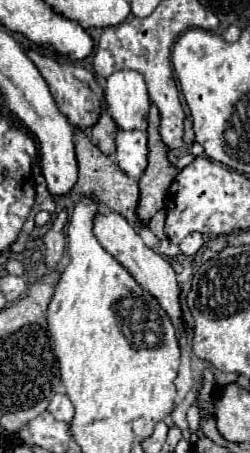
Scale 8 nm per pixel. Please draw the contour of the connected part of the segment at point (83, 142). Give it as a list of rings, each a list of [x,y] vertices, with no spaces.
[[[75,128],[75,154],[77,154],[77,166],[79,166],[79,180],[73,186],[73,192],[93,198],[95,202],[107,206],[109,210],[121,214],[129,222],[137,222],[137,202],[139,202],[139,184],[135,178],[129,178],[123,174],[123,170],[105,156],[85,134],[81,128]]]

